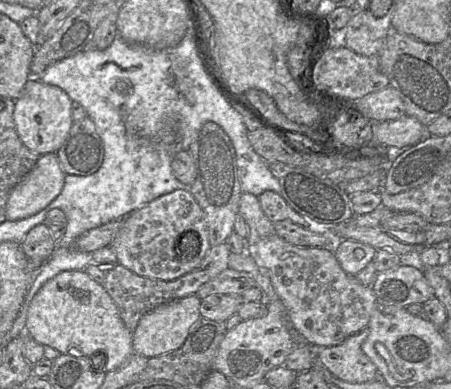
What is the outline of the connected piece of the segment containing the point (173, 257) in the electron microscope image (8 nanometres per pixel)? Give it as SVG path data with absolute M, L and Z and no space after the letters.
M179 189L132 212L118 231L110 247L115 251L118 263L137 275L155 280L172 281L198 266L211 245L203 210L190 192Z

